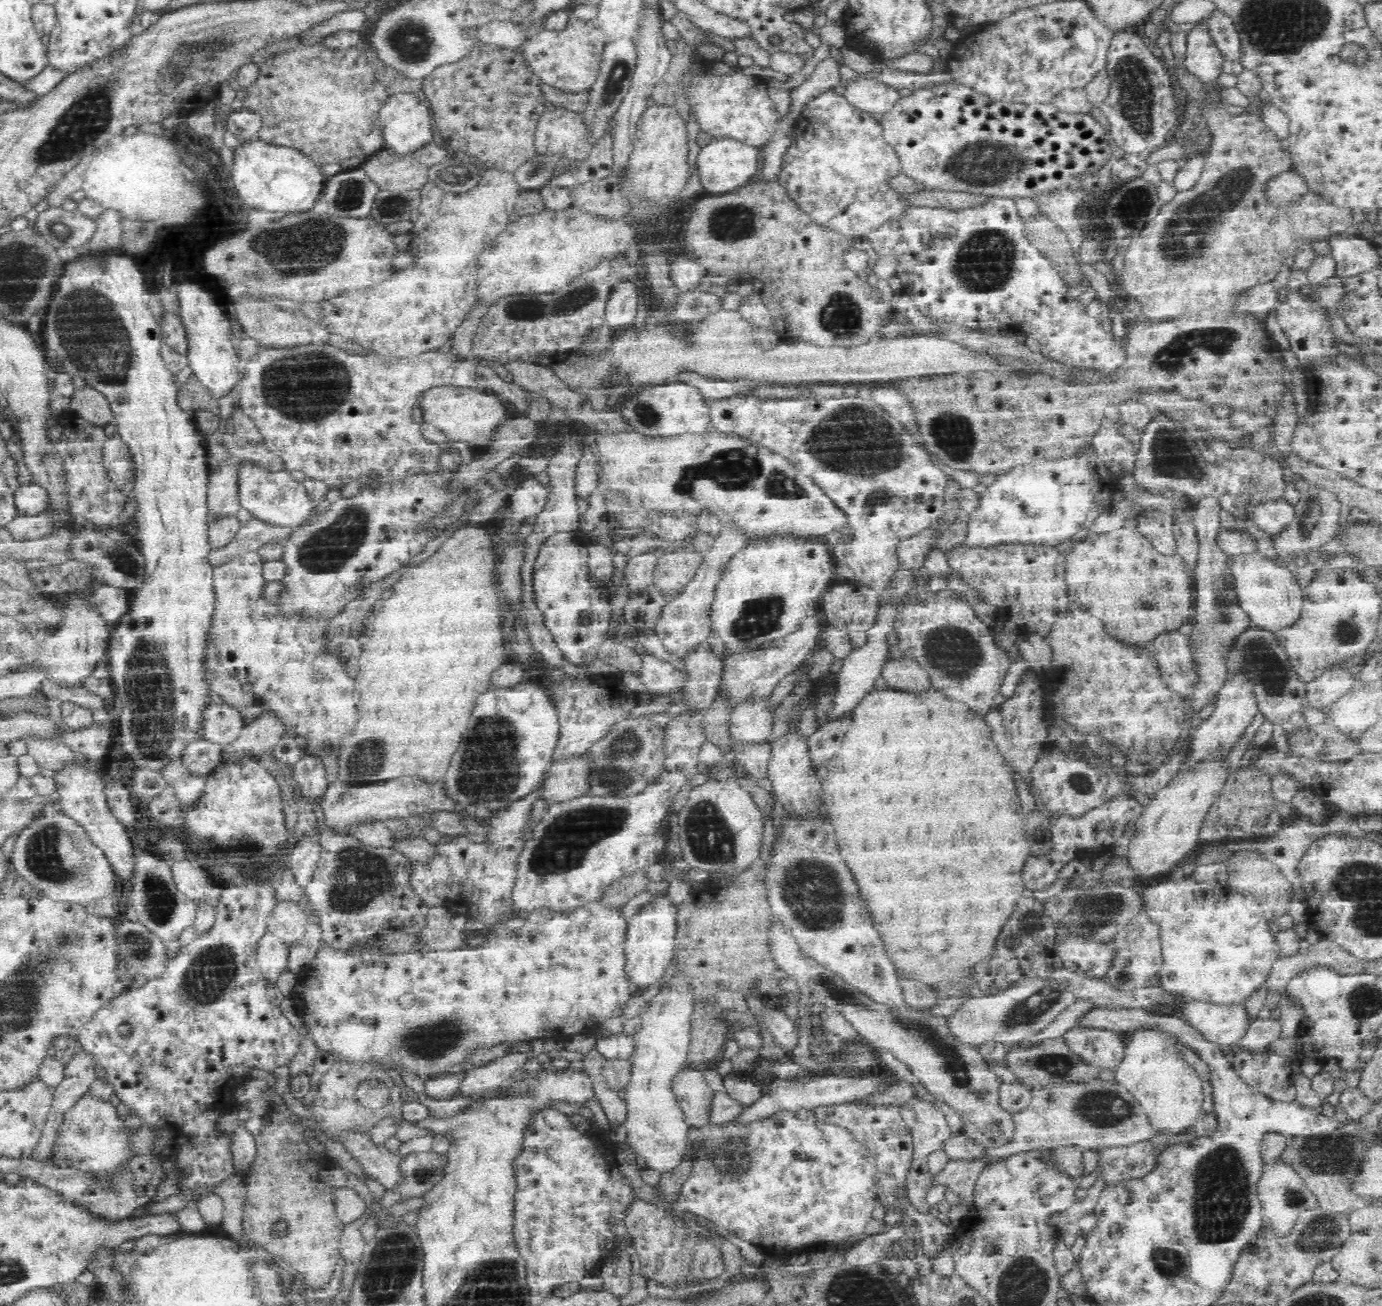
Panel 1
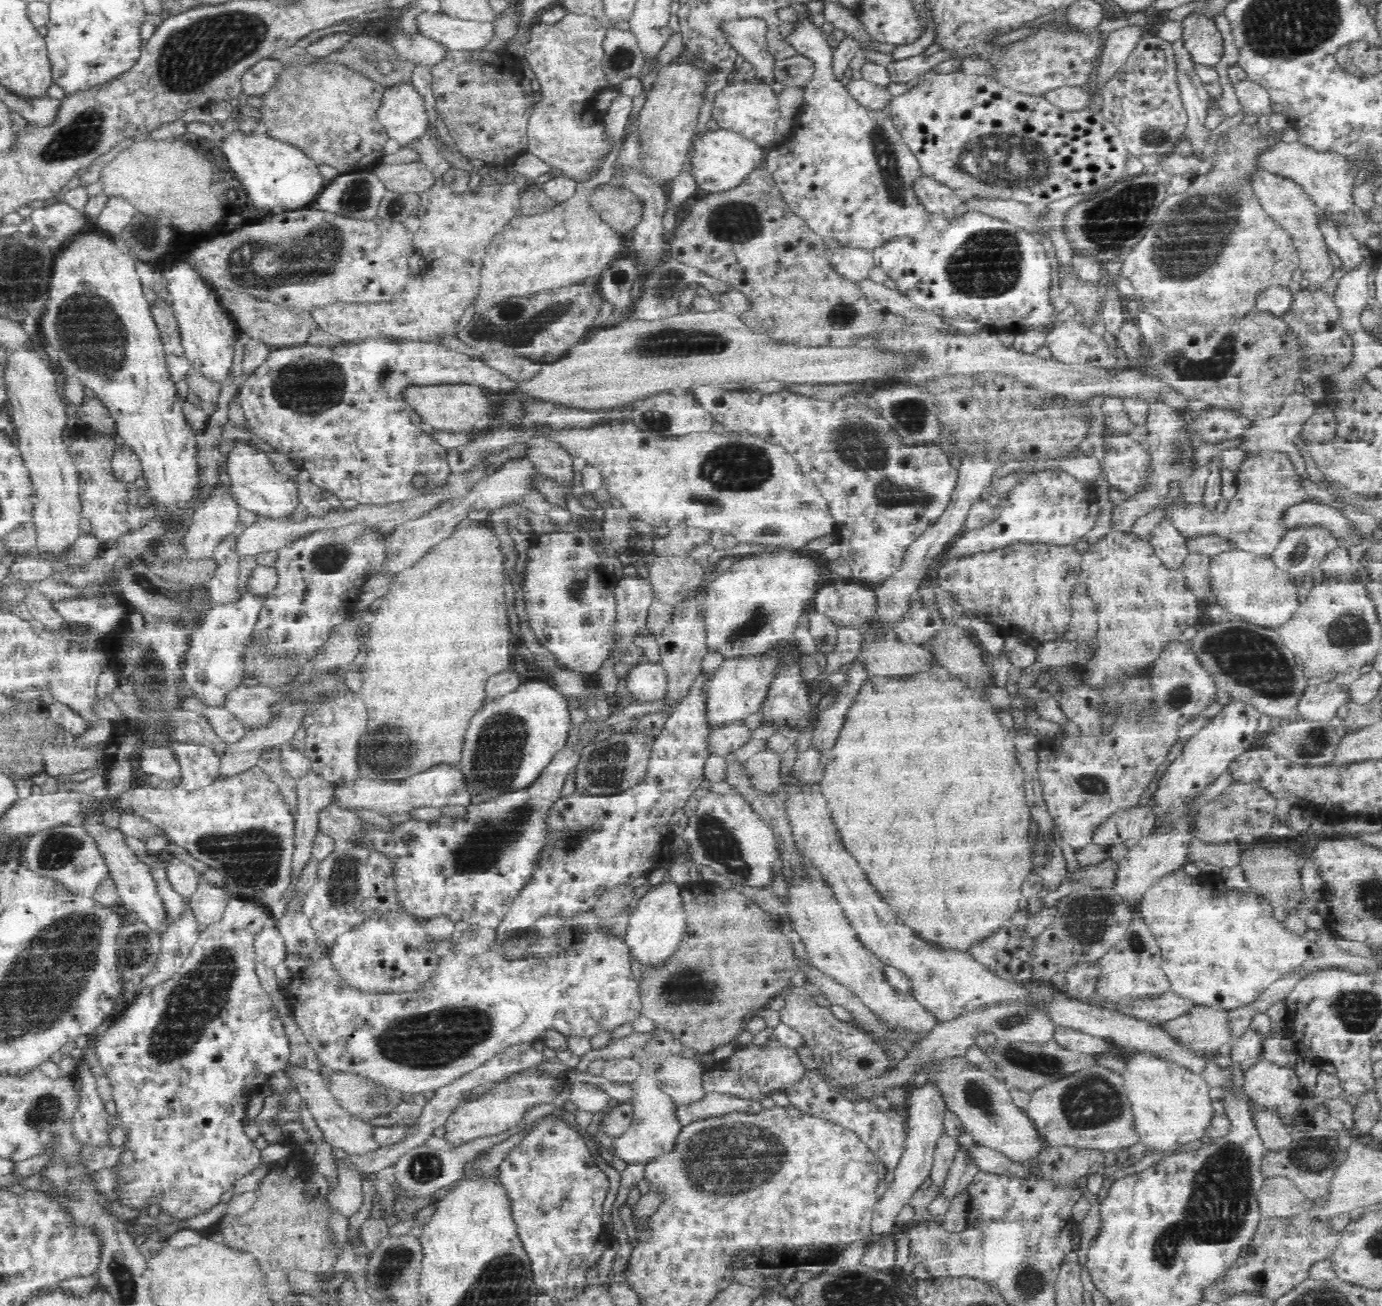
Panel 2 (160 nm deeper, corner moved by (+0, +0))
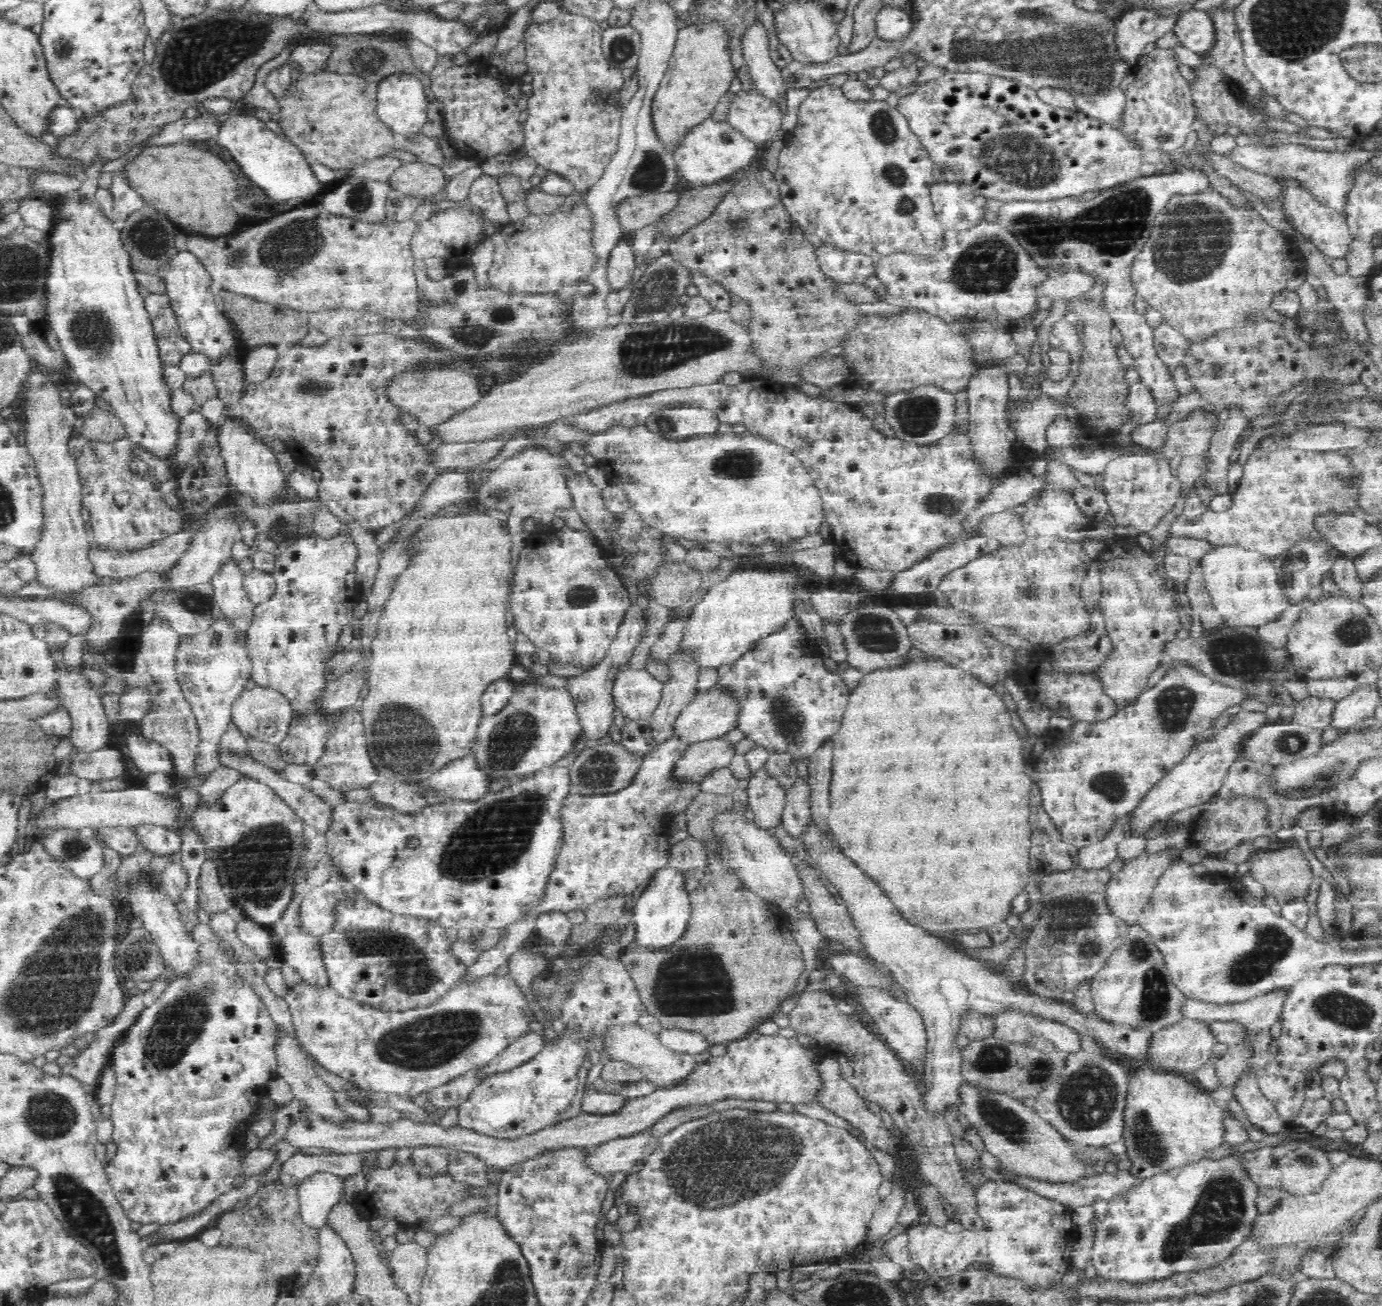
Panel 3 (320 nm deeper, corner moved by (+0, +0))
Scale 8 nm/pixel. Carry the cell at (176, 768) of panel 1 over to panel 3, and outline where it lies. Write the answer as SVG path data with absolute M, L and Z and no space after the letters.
M131 728L126 730L126 742L129 758L134 761L138 770L142 770L144 774L163 772L174 778L174 759L163 744L142 738L139 732Z

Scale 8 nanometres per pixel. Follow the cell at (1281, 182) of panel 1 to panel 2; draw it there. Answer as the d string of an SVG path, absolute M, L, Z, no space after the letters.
M1264 169L1254 174L1252 187L1263 210L1290 233L1299 256L1299 270L1302 270L1304 278L1309 282L1320 283L1322 286L1332 277L1336 268L1331 263L1327 244L1320 230L1318 207L1311 200L1309 193L1296 181Z

